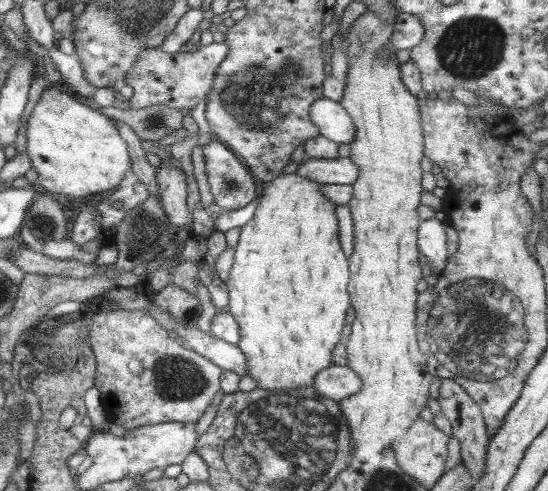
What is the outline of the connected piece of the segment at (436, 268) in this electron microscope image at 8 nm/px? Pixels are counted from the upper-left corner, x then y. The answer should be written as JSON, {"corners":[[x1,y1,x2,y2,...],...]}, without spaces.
{"corners":[[435,217,423,221,418,230,419,250,429,264,430,274,438,275,444,270,447,260,447,248,445,243,445,221]]}

